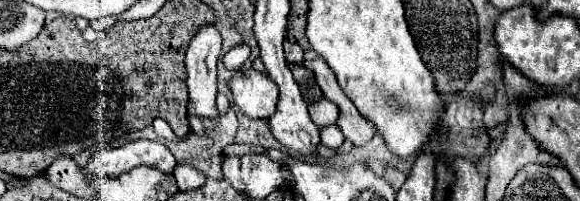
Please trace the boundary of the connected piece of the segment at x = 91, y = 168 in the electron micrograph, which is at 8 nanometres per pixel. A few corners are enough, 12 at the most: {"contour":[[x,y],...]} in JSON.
{"contour":[[133,141],[99,149],[85,165],[91,177],[119,177],[151,165],[173,173],[163,143]]}

